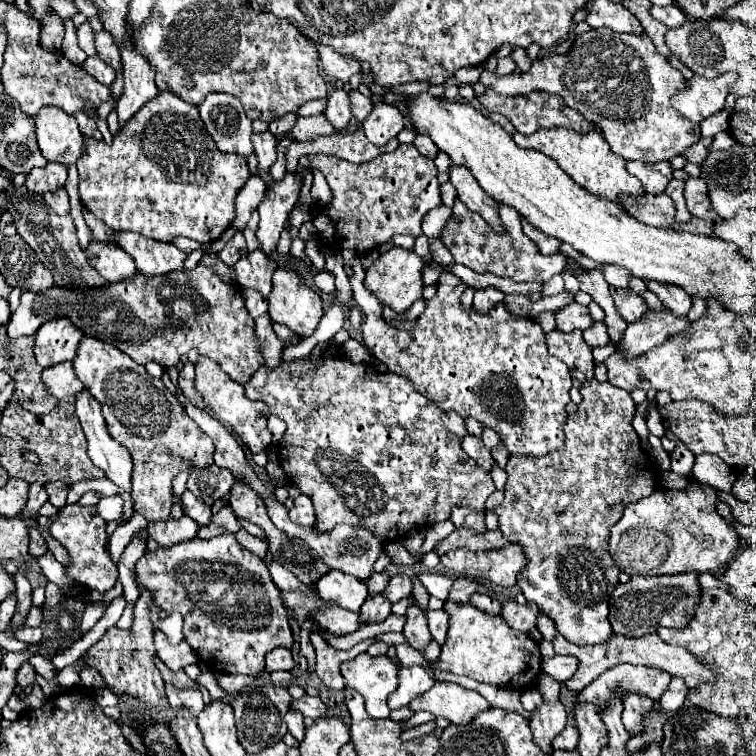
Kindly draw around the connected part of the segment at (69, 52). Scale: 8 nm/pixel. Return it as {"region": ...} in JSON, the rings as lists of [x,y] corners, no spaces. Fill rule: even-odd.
{"region":[[[65,18],[63,20],[65,24],[65,38],[63,38],[63,44],[61,44],[61,52],[71,60],[71,62],[77,62],[81,64],[87,56],[83,54],[83,50],[79,48],[77,44],[77,36],[75,36],[75,24],[71,18]]]}

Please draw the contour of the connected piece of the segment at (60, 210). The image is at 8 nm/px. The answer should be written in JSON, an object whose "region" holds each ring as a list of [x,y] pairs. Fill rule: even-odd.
{"region":[[[61,188],[57,192],[51,192],[51,194],[45,194],[43,200],[57,214],[67,214],[69,212],[69,196],[67,196],[67,190],[65,188]]]}

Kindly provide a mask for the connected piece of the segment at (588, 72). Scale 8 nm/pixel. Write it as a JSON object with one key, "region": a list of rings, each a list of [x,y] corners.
{"region":[[[611,28],[589,30],[579,34],[565,54],[535,60],[523,74],[499,78],[495,72],[483,70],[479,82],[501,96],[531,92],[561,96],[569,108],[579,110],[589,122],[597,124],[611,150],[627,162],[669,162],[701,138],[699,126],[693,126],[671,104],[671,96],[685,90],[687,80],[657,54],[647,34],[619,34]]]}

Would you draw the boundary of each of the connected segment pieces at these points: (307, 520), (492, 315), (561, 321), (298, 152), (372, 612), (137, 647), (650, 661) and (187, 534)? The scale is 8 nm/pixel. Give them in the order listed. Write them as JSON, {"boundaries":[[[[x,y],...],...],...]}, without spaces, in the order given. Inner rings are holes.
{"boundaries":[[[[299,494],[295,500],[293,500],[293,508],[289,510],[289,516],[295,524],[299,526],[313,526],[315,522],[315,514],[313,514],[313,504],[311,504],[311,498],[305,496],[305,494]]],[[[345,250],[343,258],[353,268],[353,276],[349,278],[353,300],[365,314],[362,324],[363,343],[393,374],[409,378],[415,390],[429,398],[437,408],[455,410],[463,418],[475,418],[481,422],[481,426],[495,430],[509,454],[543,456],[565,446],[563,424],[567,420],[565,406],[569,404],[571,376],[567,366],[547,352],[545,334],[537,322],[519,316],[515,318],[505,310],[503,304],[497,304],[487,314],[477,314],[473,308],[463,310],[459,298],[467,284],[451,270],[443,270],[439,276],[439,290],[431,300],[427,300],[427,308],[417,318],[417,326],[413,330],[395,330],[385,321],[383,307],[379,306],[377,298],[365,290],[365,270],[357,254],[349,254],[349,250]]],[[[573,302],[555,312],[555,322],[557,322],[557,330],[571,332],[571,330],[585,330],[587,326],[593,324],[593,318],[587,306]]],[[[357,128],[355,132],[343,132],[335,130],[329,136],[313,136],[309,140],[295,140],[291,146],[285,150],[285,170],[291,172],[297,166],[299,156],[309,156],[309,154],[333,154],[337,158],[355,162],[355,164],[365,164],[385,152],[391,152],[399,146],[397,140],[387,142],[385,146],[373,146],[363,132],[363,128]]],[[[385,594],[369,596],[365,600],[365,604],[361,606],[361,620],[365,620],[367,624],[383,622],[391,614],[391,606],[393,606],[393,602],[389,602],[389,598],[385,598]]],[[[141,590],[141,596],[135,604],[135,614],[133,614],[133,626],[131,630],[119,630],[117,626],[109,628],[103,638],[93,644],[85,658],[79,658],[73,666],[67,666],[63,668],[57,676],[55,676],[55,686],[59,690],[67,690],[67,688],[73,688],[73,686],[79,686],[81,680],[79,680],[79,668],[81,666],[93,666],[101,672],[103,680],[105,680],[105,686],[115,692],[115,694],[127,694],[127,696],[133,696],[135,700],[139,700],[141,704],[149,706],[149,708],[157,708],[157,706],[163,706],[167,702],[167,696],[165,696],[165,684],[161,680],[161,672],[157,670],[157,666],[153,664],[153,656],[155,656],[155,650],[153,650],[153,624],[149,620],[149,614],[147,614],[147,606],[151,604],[151,598],[149,598],[149,592]]],[[[557,634],[557,638],[553,640],[555,652],[557,654],[567,654],[567,656],[577,656],[579,658],[579,670],[573,674],[573,678],[569,678],[567,686],[571,690],[583,690],[585,686],[589,686],[589,682],[593,682],[597,676],[601,676],[605,670],[621,664],[621,662],[629,662],[629,664],[641,664],[641,666],[653,666],[659,670],[669,672],[671,676],[681,676],[685,678],[689,688],[697,688],[699,684],[707,684],[707,682],[717,682],[717,672],[711,664],[697,660],[689,650],[681,648],[681,646],[671,646],[667,642],[661,642],[661,638],[657,634],[649,634],[645,638],[621,638],[617,634],[613,634],[613,638],[601,646],[591,646],[591,648],[583,648],[583,646],[575,646],[569,640],[565,640],[563,636]]],[[[181,516],[179,520],[167,518],[161,522],[147,524],[149,538],[153,538],[161,548],[169,548],[169,546],[185,542],[185,540],[195,540],[197,530],[199,530],[199,524],[193,522],[193,518],[189,518],[189,516]]]]}

